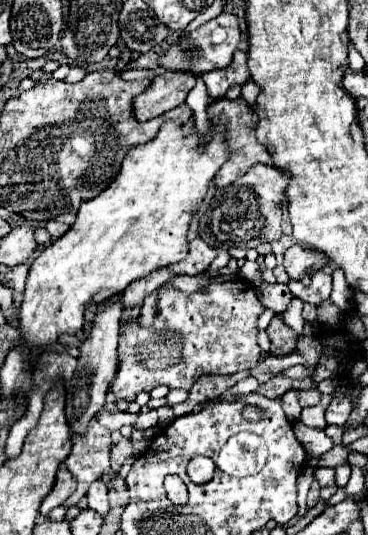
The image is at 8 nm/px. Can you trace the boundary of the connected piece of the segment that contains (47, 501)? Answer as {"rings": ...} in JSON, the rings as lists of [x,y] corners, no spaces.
{"rings":[[[60,467],[58,473],[56,473],[56,483],[54,483],[52,491],[50,491],[48,497],[44,497],[44,501],[42,501],[40,515],[46,517],[54,507],[62,505],[74,491],[76,491],[76,481],[74,481],[74,477],[72,477],[64,467]]]}

